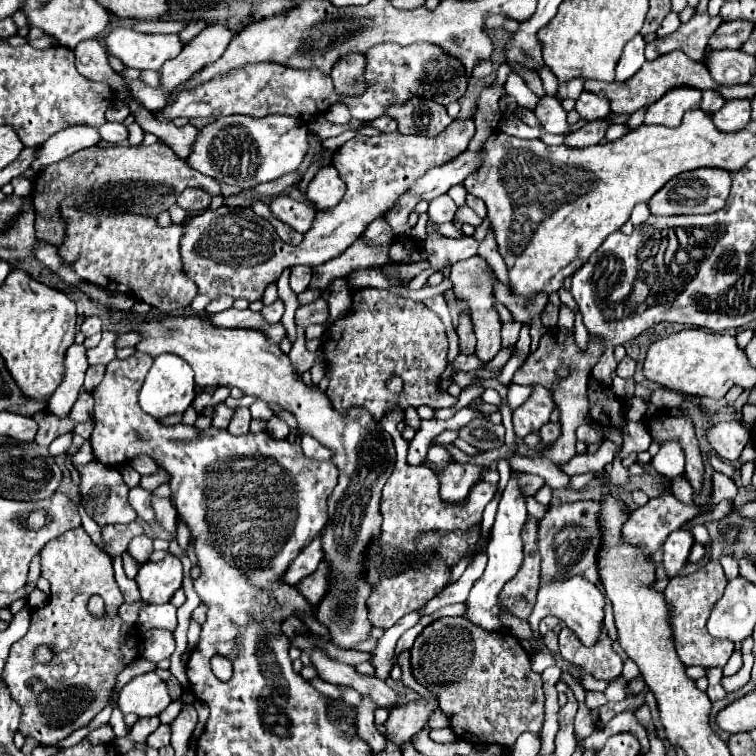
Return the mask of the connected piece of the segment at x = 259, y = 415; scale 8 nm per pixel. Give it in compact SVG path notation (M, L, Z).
M262 400L255 401L250 407L251 417L253 419L260 419L263 421L269 421L272 416L273 412L268 407L267 403Z

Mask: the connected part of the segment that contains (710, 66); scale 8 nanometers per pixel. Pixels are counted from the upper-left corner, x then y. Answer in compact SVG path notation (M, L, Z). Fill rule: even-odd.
M742 49L708 51L704 65L710 71L710 77L720 85L748 83L750 75L754 73L754 57L746 55Z

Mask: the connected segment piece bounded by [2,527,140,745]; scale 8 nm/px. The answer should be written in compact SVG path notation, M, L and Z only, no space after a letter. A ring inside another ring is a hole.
M82 527L70 529L70 531L66 531L66 535L52 539L40 551L40 567L42 567L40 575L50 583L48 603L30 613L30 629L20 641L16 641L10 647L10 655L6 659L2 677L4 677L12 697L22 707L22 719L20 719L18 731L24 737L36 739L40 745L58 745L62 739L66 739L76 729L86 727L104 709L108 691L114 685L118 673L138 657L138 639L140 637L138 637L136 625L126 625L116 615L116 611L124 603L124 599L114 581L112 559L104 551L98 549L98 545L90 539L90 535ZM92 595L100 595L104 599L106 617L96 619L88 613L86 603ZM42 643L50 645L56 653L54 659L46 665L34 661L34 655L32 655L34 649Z

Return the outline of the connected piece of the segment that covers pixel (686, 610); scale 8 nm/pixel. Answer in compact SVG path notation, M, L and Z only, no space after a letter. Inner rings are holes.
M708 563L706 567L698 569L696 573L690 573L686 577L674 577L670 579L664 597L670 607L670 629L676 645L676 653L682 659L684 665L700 665L700 667L724 667L734 651L734 643L730 641L714 641L706 631L706 619L710 615L712 605L716 599L722 597L722 591L726 589L728 579L724 577L724 571L720 563Z

